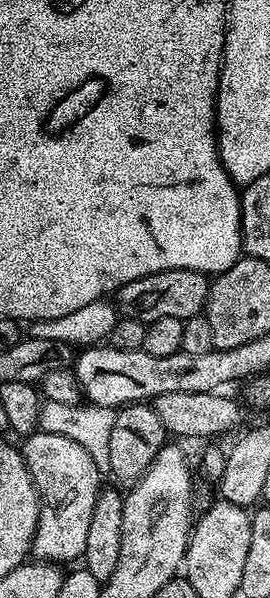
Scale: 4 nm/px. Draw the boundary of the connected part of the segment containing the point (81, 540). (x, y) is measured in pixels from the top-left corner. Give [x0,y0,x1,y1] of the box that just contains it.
[21,432,100,564]

